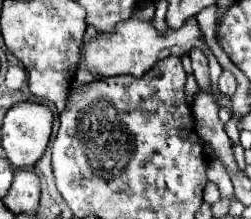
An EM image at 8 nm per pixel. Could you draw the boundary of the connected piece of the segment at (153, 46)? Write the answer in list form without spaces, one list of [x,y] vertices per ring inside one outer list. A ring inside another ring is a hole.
[[[191,18],[183,28],[179,30],[165,30],[159,34],[151,22],[139,22],[139,20],[125,20],[119,22],[115,32],[111,34],[97,34],[89,42],[81,46],[81,58],[79,58],[79,70],[91,72],[95,78],[111,78],[111,76],[123,76],[131,74],[135,78],[141,78],[151,66],[167,56],[183,56],[193,46],[199,46],[205,50],[209,62],[210,80],[214,93],[220,95],[218,79],[223,71],[212,51],[205,46],[205,42],[199,38],[199,24],[195,18]]]

